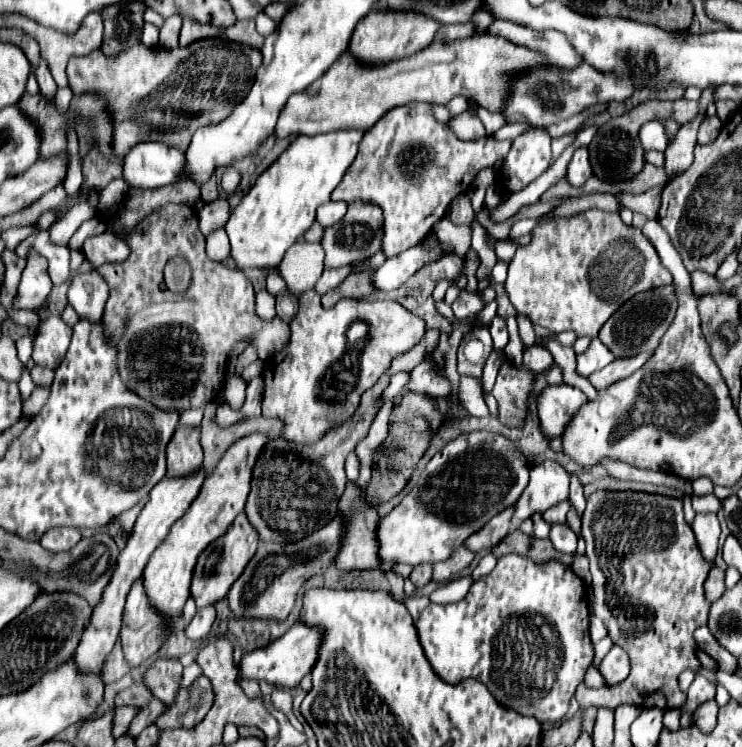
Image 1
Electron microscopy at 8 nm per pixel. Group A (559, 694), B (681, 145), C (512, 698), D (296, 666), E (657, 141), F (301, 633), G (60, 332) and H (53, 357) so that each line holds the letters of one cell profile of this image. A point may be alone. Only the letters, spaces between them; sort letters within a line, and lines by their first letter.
A C
B
D F
E
G H

